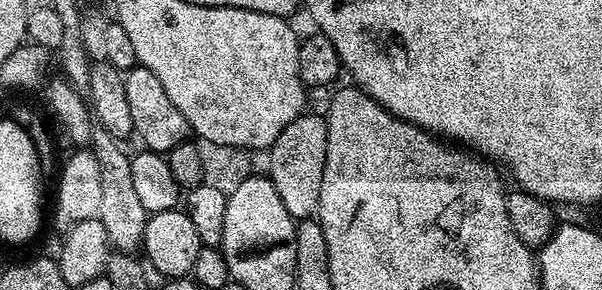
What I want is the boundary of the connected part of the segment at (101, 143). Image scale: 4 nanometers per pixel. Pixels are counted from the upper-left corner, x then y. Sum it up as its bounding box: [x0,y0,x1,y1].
[90,119,148,254]

